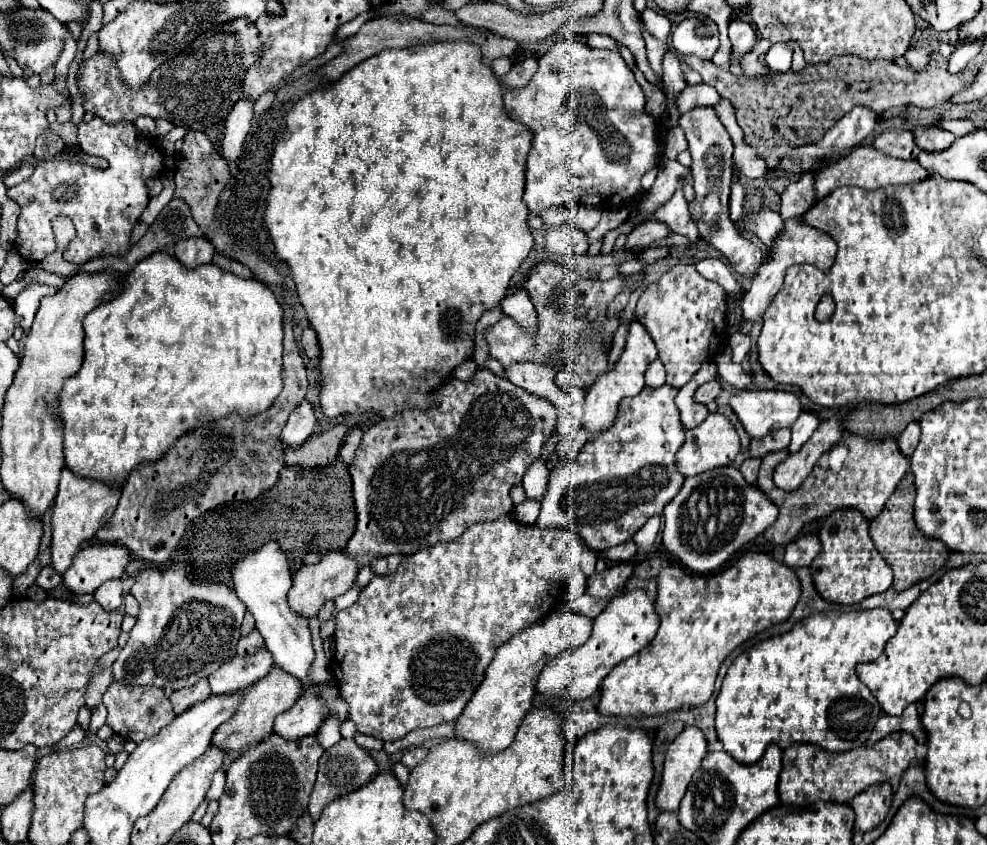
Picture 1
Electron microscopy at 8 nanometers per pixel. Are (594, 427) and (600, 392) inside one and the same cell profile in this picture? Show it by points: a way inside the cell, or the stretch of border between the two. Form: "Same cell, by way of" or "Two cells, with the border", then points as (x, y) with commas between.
Same cell, by way of (599, 412)

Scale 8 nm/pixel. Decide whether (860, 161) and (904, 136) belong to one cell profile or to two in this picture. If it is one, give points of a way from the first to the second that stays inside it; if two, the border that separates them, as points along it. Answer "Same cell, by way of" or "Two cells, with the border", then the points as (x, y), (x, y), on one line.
Two cells, with the border (873, 146), (874, 148), (876, 148), (876, 150), (880, 150), (880, 152), (888, 154), (888, 156), (893, 156), (904, 160), (917, 159)

